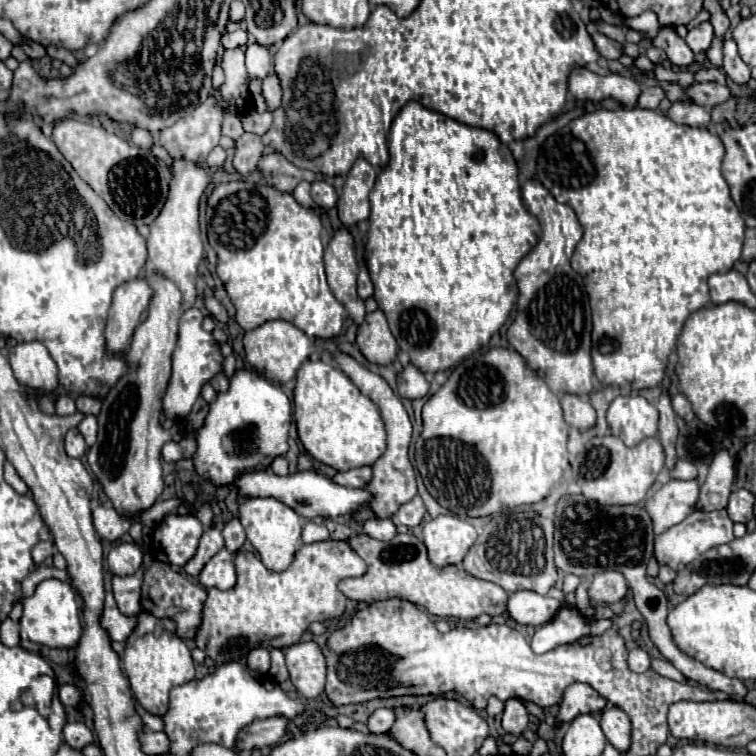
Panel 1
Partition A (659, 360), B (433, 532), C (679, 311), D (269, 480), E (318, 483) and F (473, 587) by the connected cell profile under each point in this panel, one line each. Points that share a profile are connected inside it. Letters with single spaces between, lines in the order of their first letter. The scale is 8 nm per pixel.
A C
B
D E
F

